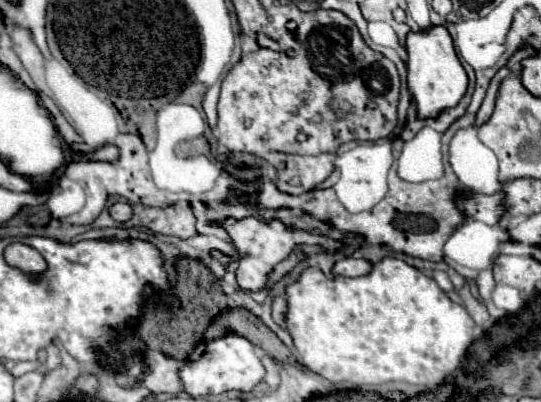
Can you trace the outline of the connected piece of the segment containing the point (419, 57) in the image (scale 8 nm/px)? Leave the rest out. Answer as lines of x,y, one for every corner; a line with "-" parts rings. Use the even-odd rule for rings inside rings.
431,26
427,30
409,32
405,40
407,48
407,86
411,96
417,100
417,116
431,118
437,116
443,108
455,106
467,90
467,74
455,54
453,40
445,26

